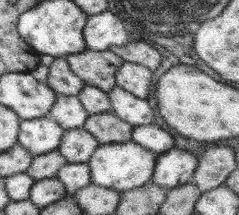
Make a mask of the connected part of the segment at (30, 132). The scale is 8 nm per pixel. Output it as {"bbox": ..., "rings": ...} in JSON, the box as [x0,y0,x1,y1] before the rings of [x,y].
{"bbox":[17,116,65,155],"rings":[[[49,116],[30,120],[21,120],[17,142],[30,151],[30,154],[41,155],[57,150],[65,129]]]}

